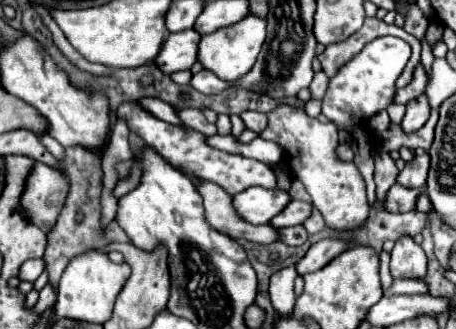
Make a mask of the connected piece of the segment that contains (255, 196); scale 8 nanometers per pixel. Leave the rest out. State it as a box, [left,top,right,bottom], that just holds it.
[233,188,291,224]

